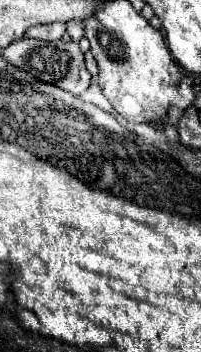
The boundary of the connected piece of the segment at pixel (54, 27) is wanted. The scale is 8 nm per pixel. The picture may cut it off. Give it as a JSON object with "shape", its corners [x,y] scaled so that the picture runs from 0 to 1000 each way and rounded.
{"shape":[[[254,65],[254,71],[184,71],[154,77],[124,105],[164,105],[164,111],[204,111],[204,116],[284,116],[303,111],[323,94],[323,65]]]}

